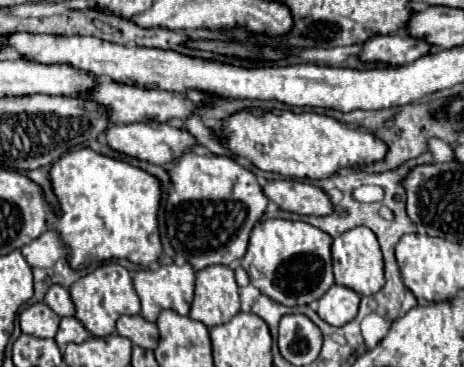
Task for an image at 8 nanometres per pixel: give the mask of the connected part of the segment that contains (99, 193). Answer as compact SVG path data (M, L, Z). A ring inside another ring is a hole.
M78 149L62 155L50 169L50 179L54 193L62 203L62 215L56 221L56 231L64 239L70 251L72 269L86 269L92 263L108 259L128 259L142 267L152 267L162 255L160 227L158 227L158 207L160 207L160 181L148 171L130 165L128 161L114 159L92 149Z

